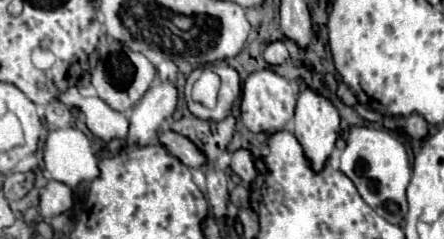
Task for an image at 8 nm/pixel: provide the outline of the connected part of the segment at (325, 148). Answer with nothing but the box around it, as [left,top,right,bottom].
[293,88,341,170]

